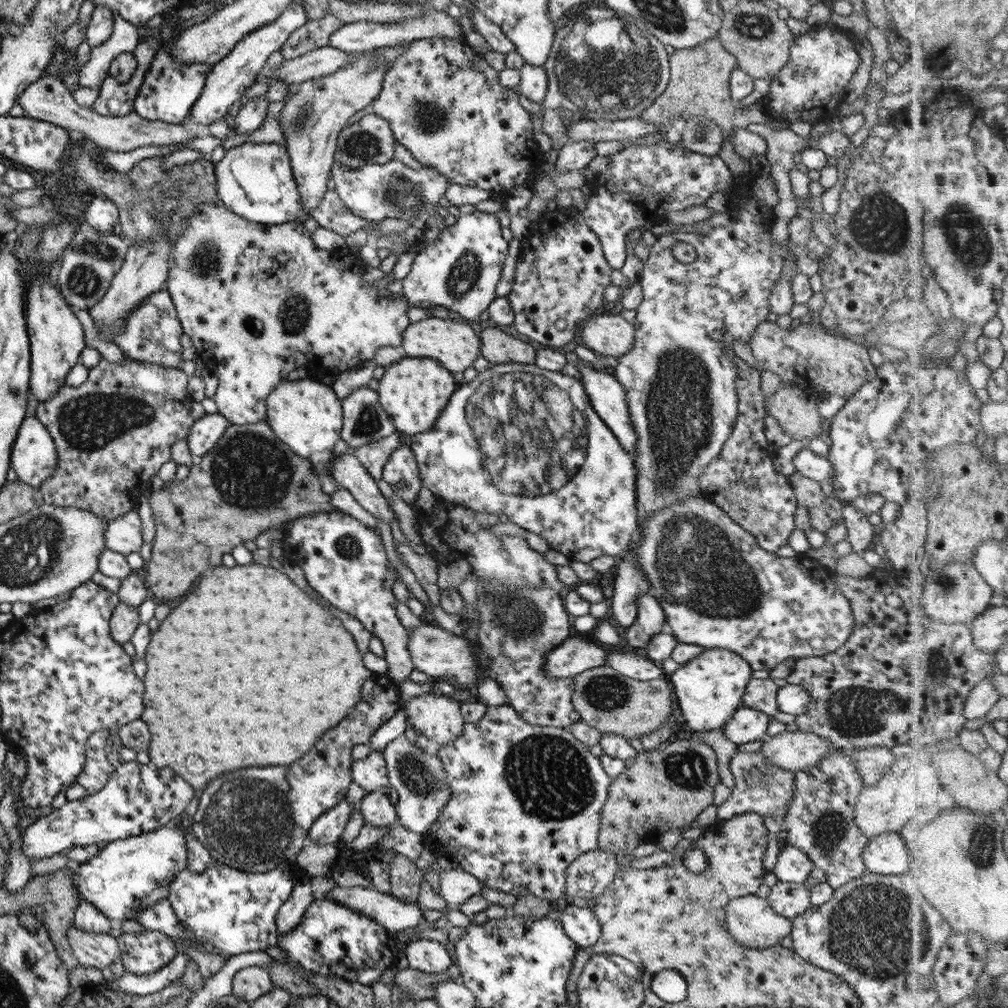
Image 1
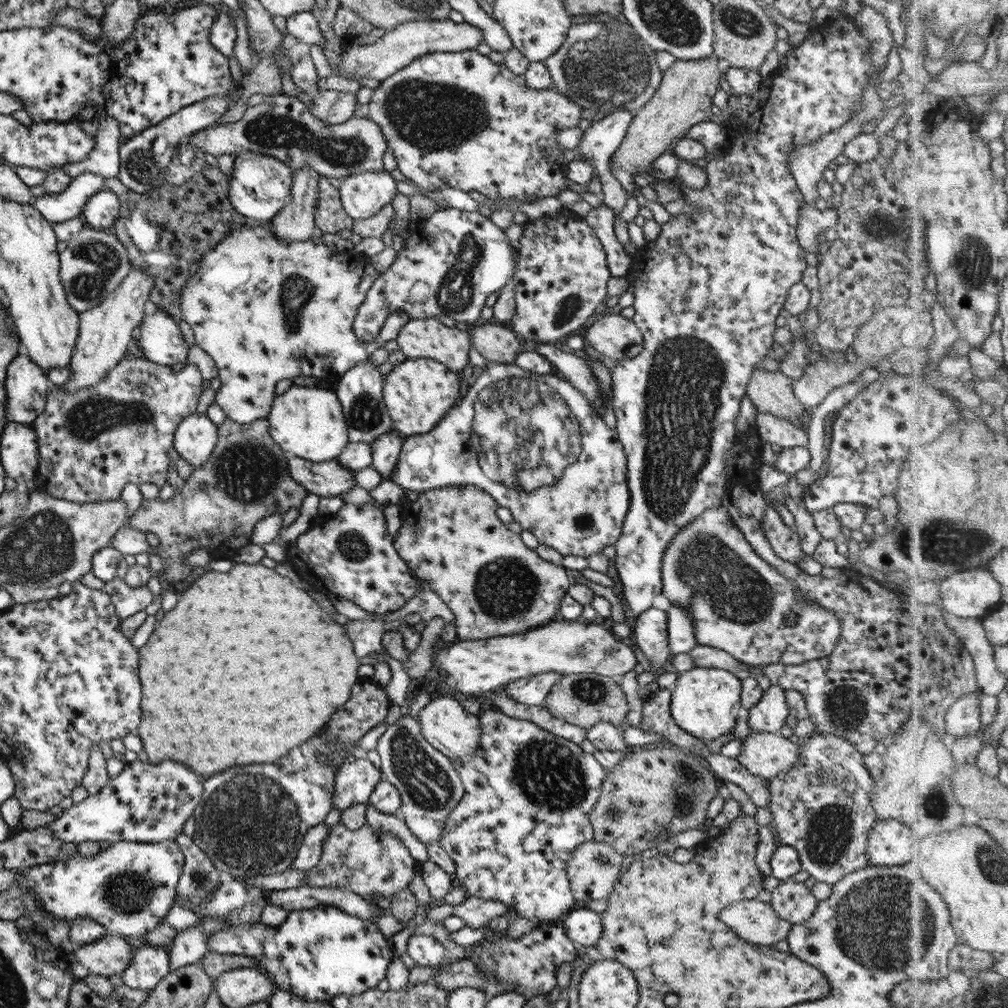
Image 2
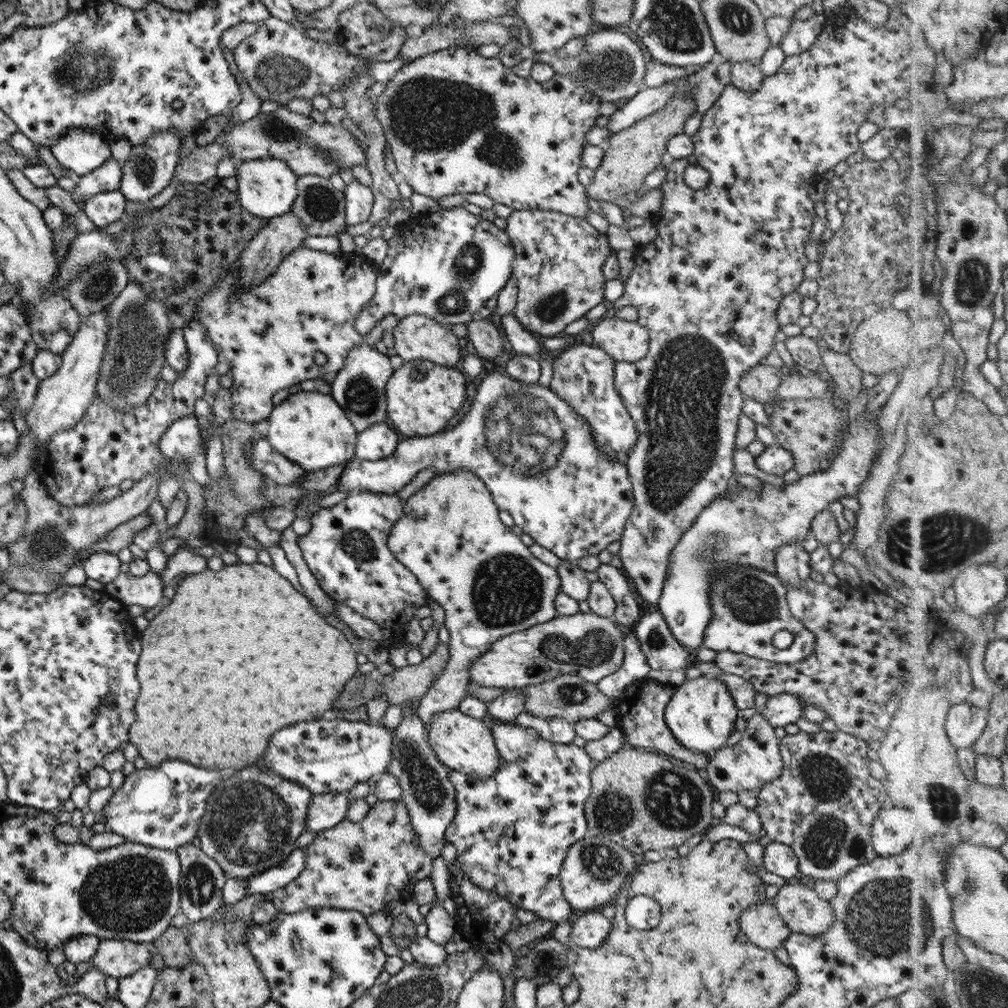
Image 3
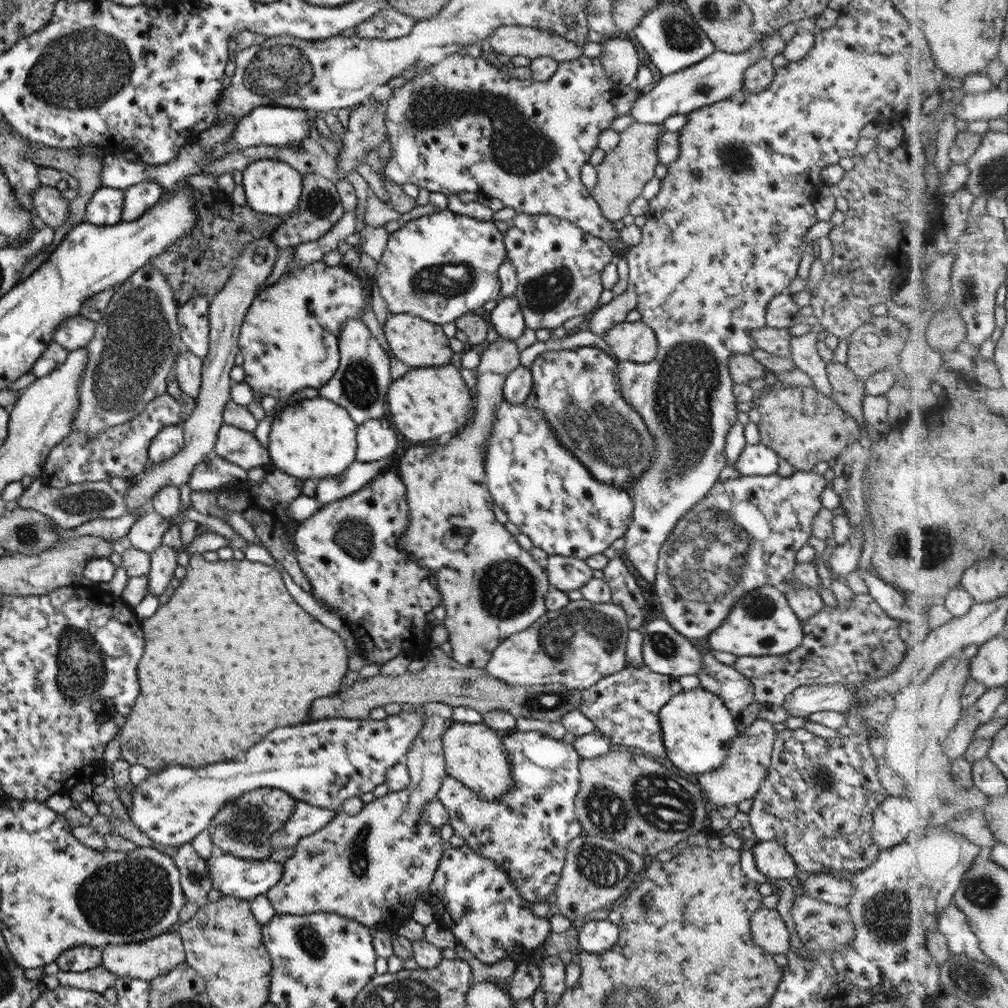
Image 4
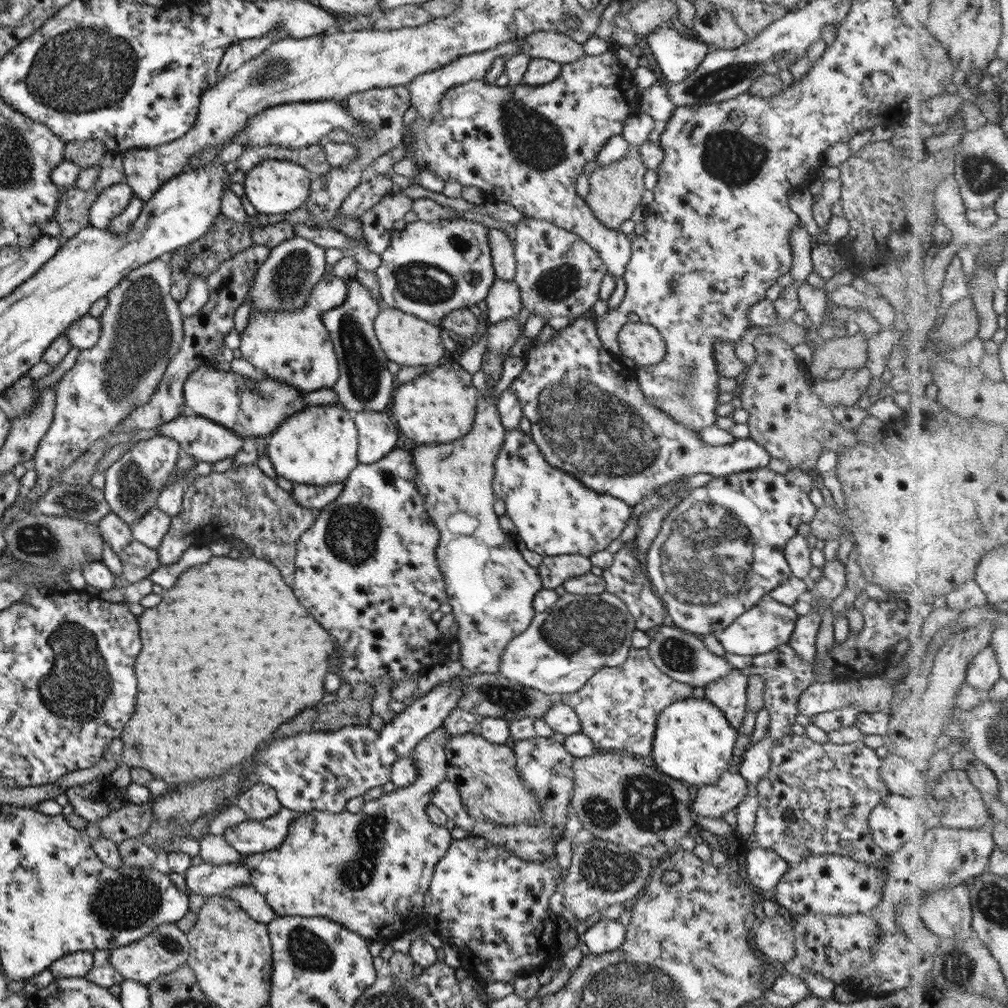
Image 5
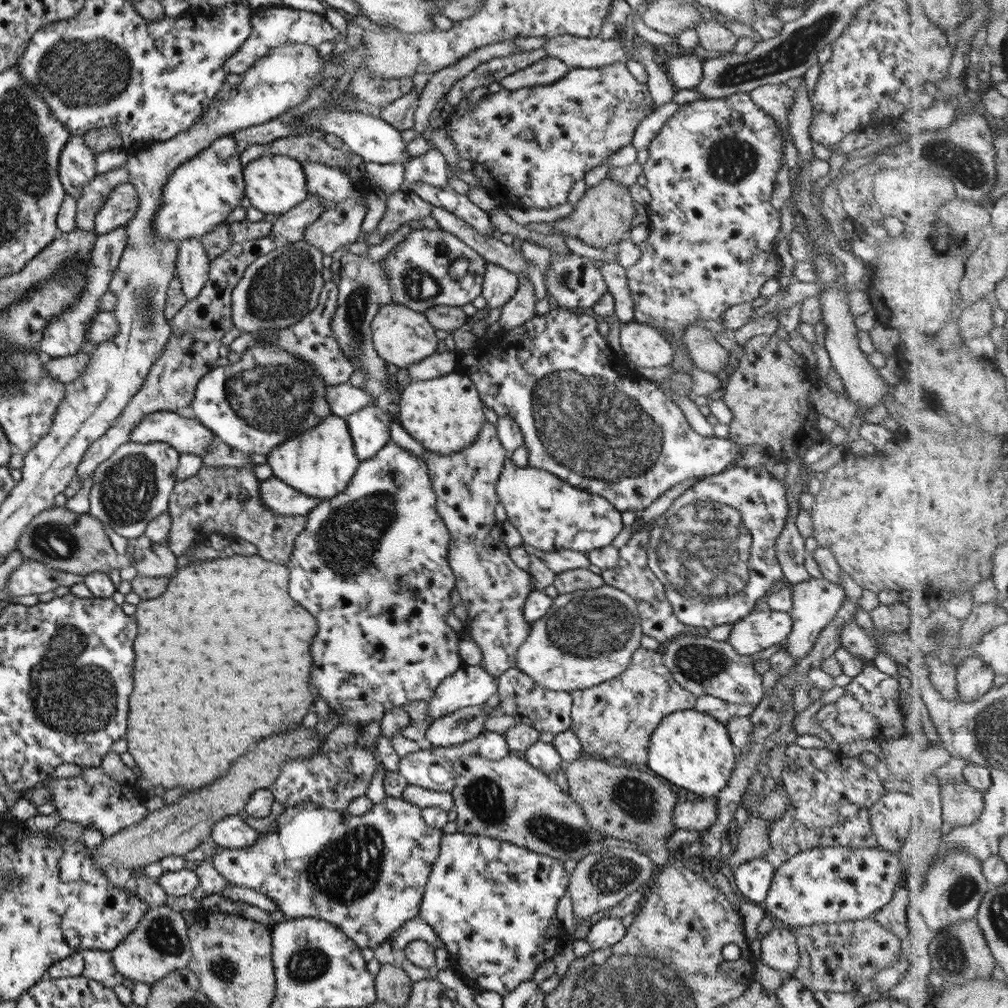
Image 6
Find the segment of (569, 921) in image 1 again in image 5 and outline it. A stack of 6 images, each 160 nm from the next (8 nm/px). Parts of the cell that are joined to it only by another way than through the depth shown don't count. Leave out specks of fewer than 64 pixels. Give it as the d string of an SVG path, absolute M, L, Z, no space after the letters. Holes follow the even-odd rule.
M600 919L577 937L576 946L583 955L600 955L619 948L625 927L618 920Z

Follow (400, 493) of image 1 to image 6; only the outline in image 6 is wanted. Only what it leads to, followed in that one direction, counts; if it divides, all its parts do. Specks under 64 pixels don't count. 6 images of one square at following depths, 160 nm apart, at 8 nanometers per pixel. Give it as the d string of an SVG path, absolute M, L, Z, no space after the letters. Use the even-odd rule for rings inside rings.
M364 406L343 420L360 461L371 458L389 440L389 423L393 419L379 407Z

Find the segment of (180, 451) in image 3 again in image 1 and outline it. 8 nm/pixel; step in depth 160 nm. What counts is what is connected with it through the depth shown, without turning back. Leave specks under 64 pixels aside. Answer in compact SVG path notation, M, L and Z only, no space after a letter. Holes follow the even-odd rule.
M204 414L199 420L194 420L187 429L184 441L194 461L202 457L221 438L230 422L221 414Z

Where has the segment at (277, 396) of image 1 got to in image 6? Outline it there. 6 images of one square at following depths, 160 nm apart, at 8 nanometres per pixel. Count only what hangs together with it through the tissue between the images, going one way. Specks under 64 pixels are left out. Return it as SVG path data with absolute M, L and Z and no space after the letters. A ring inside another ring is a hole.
M327 415L315 426L292 436L266 455L272 476L313 498L331 498L339 494L356 471L360 460L354 453L347 425L340 417Z

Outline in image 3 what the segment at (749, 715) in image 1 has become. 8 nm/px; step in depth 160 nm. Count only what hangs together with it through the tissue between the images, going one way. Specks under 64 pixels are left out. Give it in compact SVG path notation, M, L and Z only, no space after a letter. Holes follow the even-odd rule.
M782 693L767 698L761 714L773 728L776 726L783 728L786 724L793 724L797 718L802 716L805 705L803 699Z

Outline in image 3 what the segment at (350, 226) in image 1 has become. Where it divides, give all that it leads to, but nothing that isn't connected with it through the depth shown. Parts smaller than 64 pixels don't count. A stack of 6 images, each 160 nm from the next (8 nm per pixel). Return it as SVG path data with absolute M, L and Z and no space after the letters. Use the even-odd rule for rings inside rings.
M309 174L296 178L296 198L290 210L300 220L307 237L334 236L345 228L344 196L328 179Z

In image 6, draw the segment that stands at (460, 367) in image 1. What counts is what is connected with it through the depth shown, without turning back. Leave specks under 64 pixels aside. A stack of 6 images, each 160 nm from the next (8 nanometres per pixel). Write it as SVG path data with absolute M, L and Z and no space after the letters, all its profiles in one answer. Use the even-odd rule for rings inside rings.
M389 302L381 305L371 319L370 329L373 348L386 364L393 364L398 368L408 367L435 354L438 339L434 328L423 313L412 311L402 304Z

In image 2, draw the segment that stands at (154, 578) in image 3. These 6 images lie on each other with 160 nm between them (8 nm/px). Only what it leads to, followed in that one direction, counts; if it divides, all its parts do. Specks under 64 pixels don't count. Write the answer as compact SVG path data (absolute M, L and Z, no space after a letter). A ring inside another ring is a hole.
M123 579L107 581L102 590L111 599L115 616L117 616L119 622L142 611L154 599L146 584L137 588L131 588Z

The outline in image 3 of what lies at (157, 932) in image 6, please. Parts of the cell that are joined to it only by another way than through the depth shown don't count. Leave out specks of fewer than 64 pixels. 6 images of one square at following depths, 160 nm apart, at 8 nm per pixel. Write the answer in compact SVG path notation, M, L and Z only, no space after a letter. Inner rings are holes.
M114 938L100 939L90 963L106 976L116 979L129 976L144 966L152 966L159 971L165 967L161 953L153 943Z

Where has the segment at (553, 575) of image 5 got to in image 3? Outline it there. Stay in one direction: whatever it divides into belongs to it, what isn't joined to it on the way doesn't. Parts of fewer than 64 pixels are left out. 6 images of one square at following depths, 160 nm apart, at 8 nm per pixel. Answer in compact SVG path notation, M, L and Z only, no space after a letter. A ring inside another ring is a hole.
M560 560L554 568L559 579L560 591L577 602L586 600L590 582L585 578L585 571L576 561Z

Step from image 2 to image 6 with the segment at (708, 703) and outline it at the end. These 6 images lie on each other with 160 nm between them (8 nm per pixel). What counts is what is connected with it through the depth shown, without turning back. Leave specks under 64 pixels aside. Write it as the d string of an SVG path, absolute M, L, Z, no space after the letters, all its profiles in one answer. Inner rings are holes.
M695 708L669 712L649 737L644 767L649 773L700 797L716 796L727 784L735 765L735 748L725 725L715 720L713 714L703 714Z

